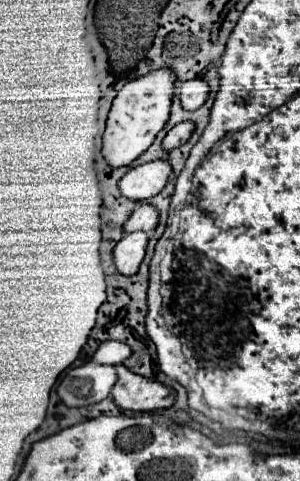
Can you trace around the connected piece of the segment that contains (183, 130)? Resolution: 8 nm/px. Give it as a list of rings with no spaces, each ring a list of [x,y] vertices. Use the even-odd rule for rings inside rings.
[[[181,122],[181,124],[173,126],[173,128],[167,132],[165,140],[163,140],[163,148],[169,152],[169,150],[173,150],[173,148],[183,146],[183,144],[191,138],[193,130],[195,130],[195,124],[193,124],[193,122]]]

